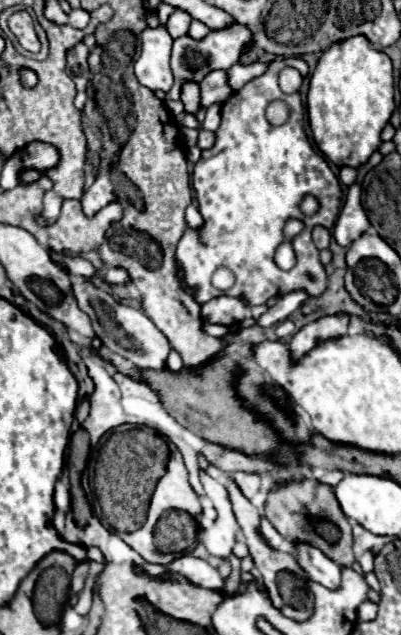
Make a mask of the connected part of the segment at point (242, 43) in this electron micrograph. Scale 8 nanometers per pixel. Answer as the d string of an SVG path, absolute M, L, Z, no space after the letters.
M233 22L227 28L209 32L201 42L193 40L191 36L175 38L173 52L171 52L171 70L175 74L175 84L181 88L181 84L185 80L201 82L203 76L211 70L219 70L219 68L227 70L227 68L231 68L233 64L239 62L243 50L247 50L247 48L249 50L253 48L253 36L251 36L251 30L245 24L239 24L239 22Z

